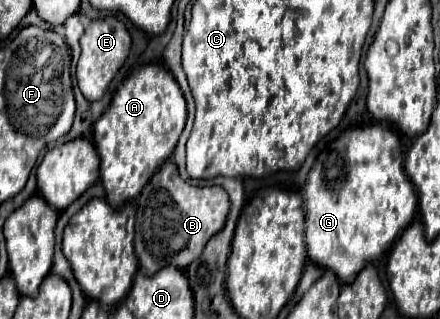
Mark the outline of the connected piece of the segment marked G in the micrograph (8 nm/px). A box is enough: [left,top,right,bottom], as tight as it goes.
[305,123,417,283]

